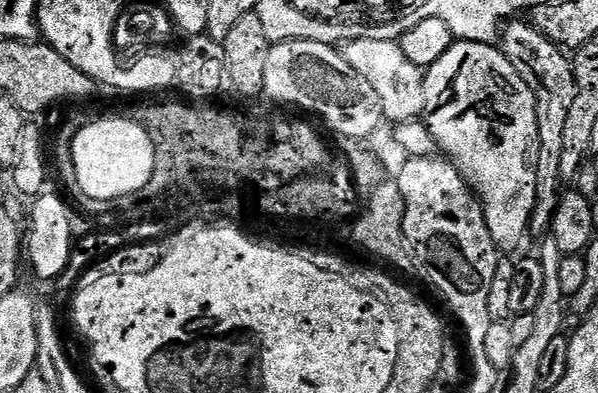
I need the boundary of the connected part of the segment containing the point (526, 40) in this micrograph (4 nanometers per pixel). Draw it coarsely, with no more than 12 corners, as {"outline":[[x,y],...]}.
{"outline":[[531,23],[503,25],[498,47],[534,94],[536,205],[556,212],[562,133],[574,102],[571,59]]}

